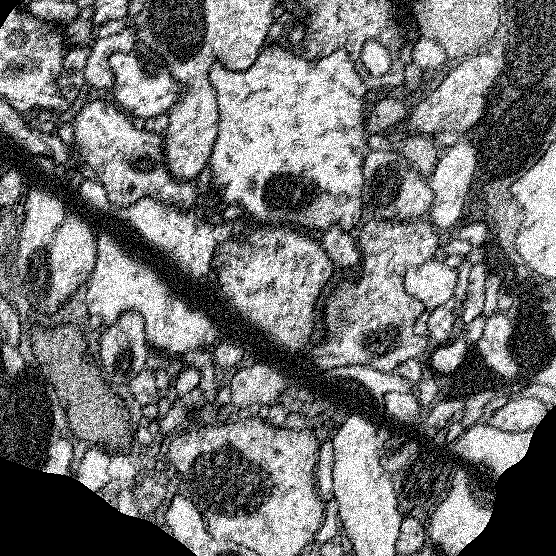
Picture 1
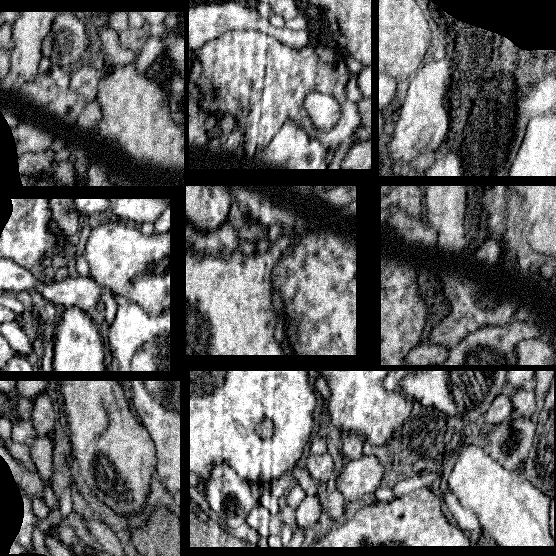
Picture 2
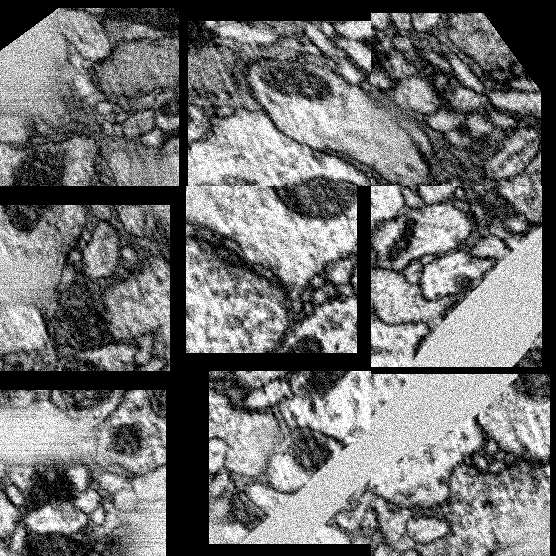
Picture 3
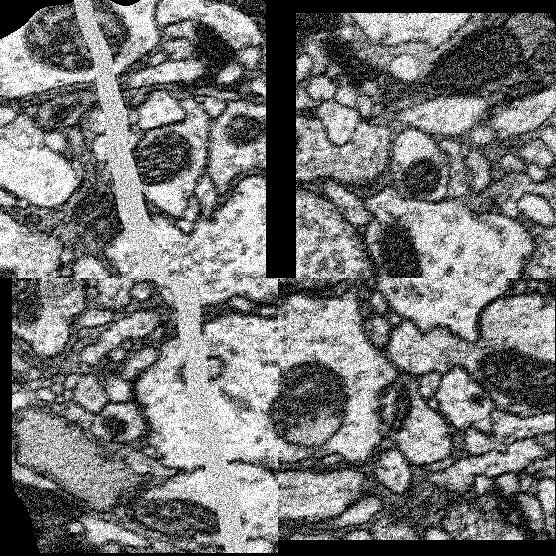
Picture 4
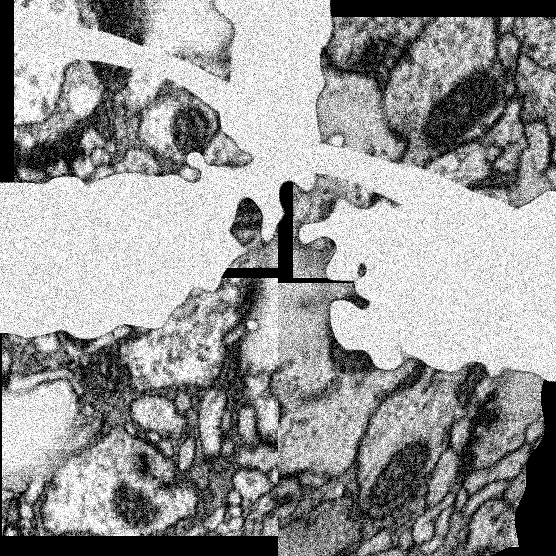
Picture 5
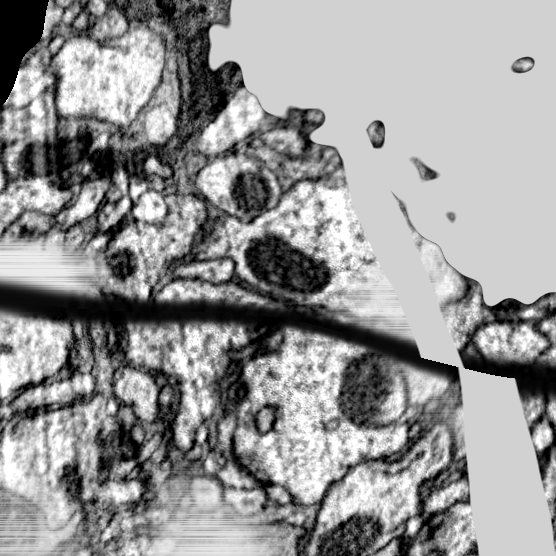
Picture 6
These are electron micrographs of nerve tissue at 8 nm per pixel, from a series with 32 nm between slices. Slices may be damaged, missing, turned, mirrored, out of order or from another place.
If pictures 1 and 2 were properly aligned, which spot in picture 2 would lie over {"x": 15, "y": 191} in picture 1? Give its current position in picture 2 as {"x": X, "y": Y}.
{"x": 49, "y": 414}

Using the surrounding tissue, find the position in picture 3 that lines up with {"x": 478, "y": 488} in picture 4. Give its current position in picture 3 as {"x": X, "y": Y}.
{"x": 518, "y": 215}

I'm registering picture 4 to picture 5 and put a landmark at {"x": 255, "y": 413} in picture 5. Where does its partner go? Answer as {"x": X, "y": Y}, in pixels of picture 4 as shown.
{"x": 157, "y": 361}

